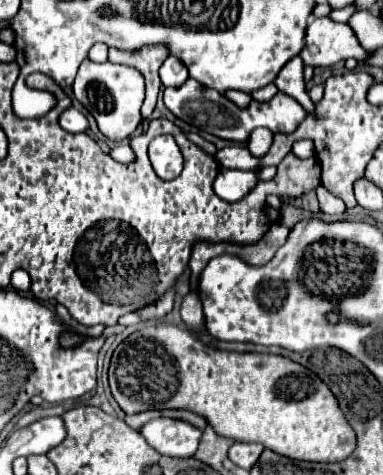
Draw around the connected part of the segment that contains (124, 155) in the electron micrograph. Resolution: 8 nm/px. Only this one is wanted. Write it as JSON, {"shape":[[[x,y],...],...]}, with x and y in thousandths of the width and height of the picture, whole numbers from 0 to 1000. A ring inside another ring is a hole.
{"shape":[[[308,305],[308,309],[298,309],[298,314],[287,318],[287,331],[303,335],[303,339],[313,339],[313,343],[339,343],[339,339],[350,339],[350,322],[345,322],[345,314],[339,314],[334,305]]]}

